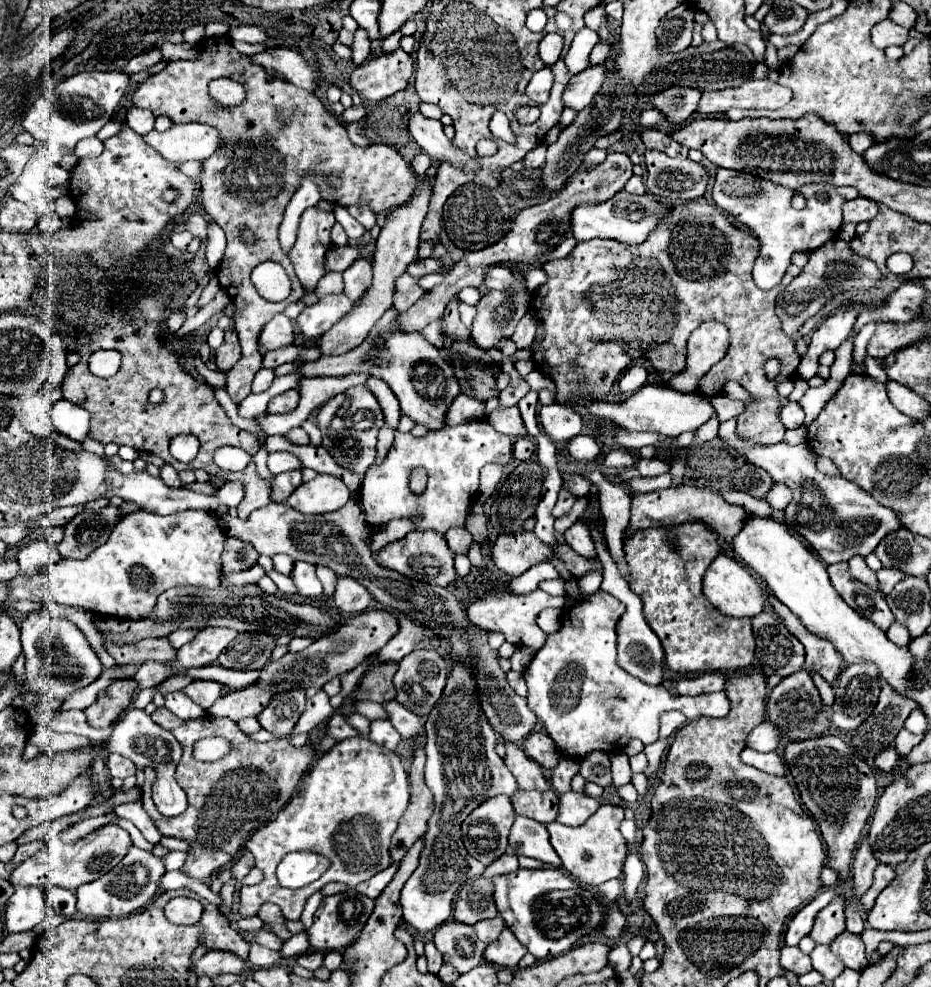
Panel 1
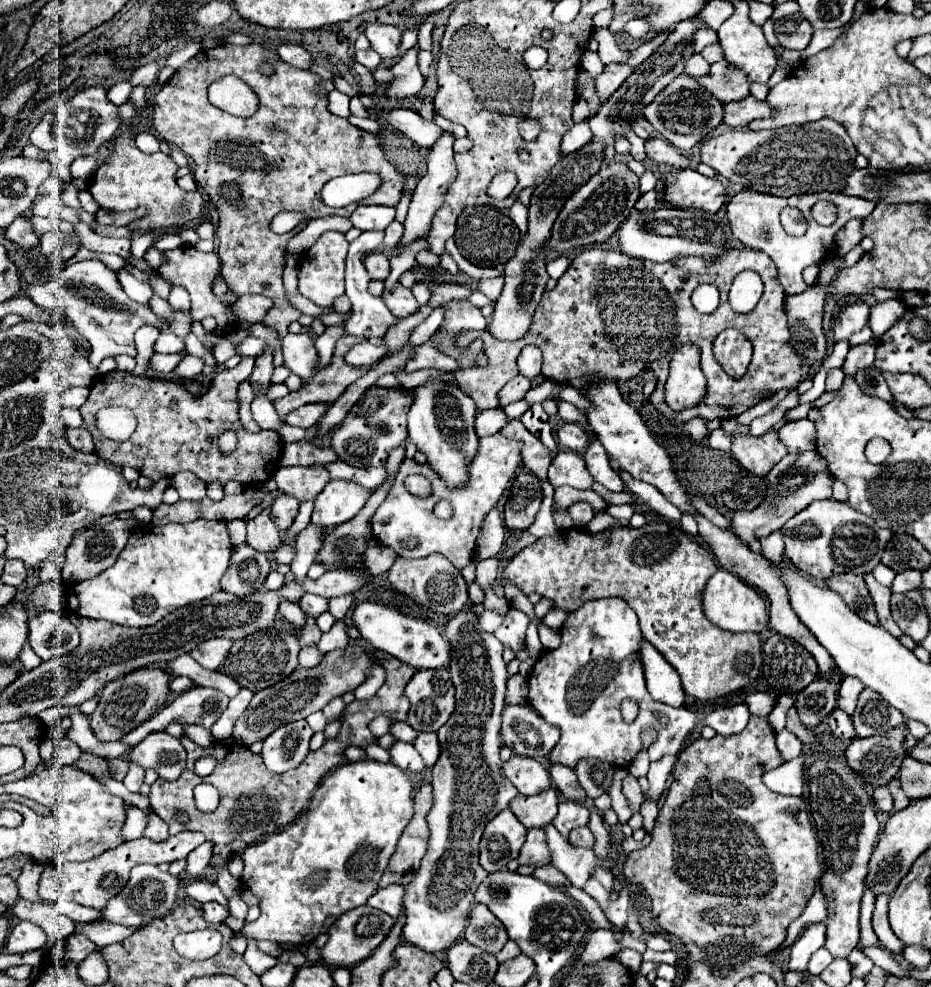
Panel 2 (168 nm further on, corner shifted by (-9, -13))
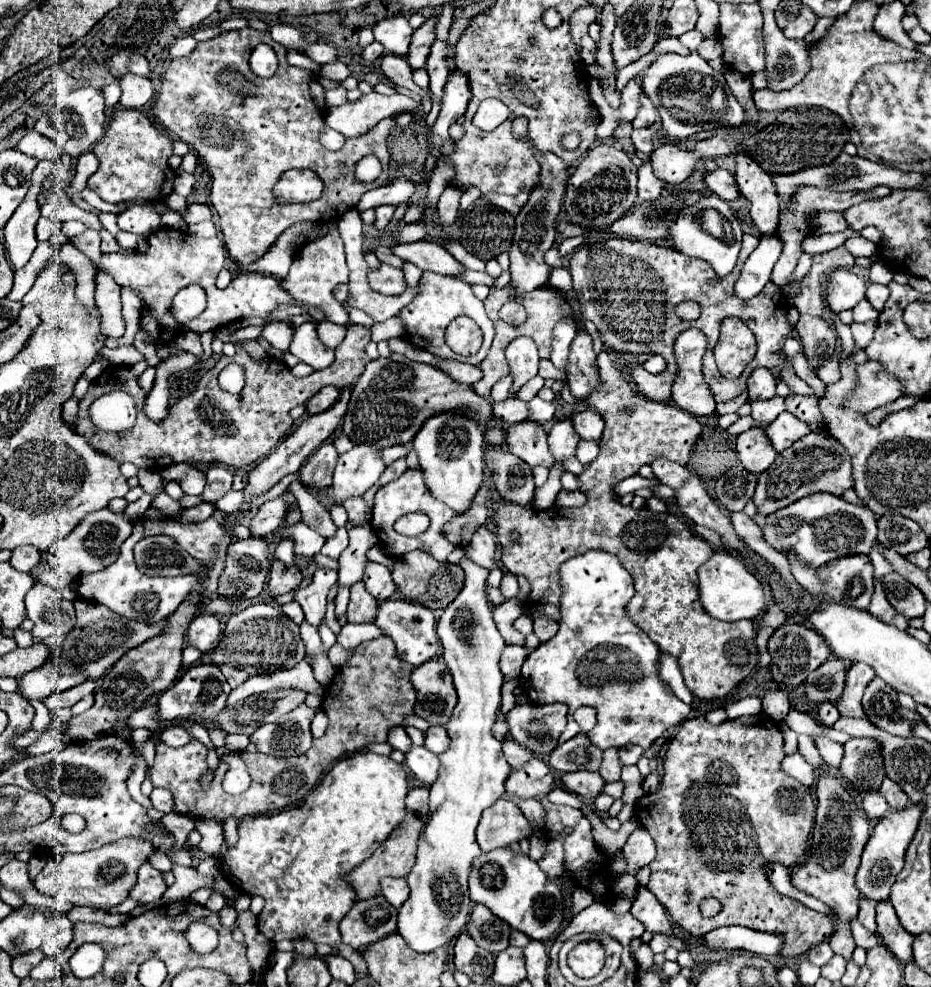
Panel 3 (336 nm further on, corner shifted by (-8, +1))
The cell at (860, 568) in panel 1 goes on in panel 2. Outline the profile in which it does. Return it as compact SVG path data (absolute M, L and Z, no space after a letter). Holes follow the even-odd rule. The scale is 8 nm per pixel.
M871 573L865 575L865 583L867 583L867 589L869 589L871 597L873 597L873 603L875 603L875 609L877 609L877 617L879 617L881 627L887 629L887 631L889 631L891 635L895 635L895 637L903 635L901 629L897 627L897 623L895 623L893 617L891 617L891 609L889 609L891 589L885 587L885 585L881 585L881 583L877 583Z

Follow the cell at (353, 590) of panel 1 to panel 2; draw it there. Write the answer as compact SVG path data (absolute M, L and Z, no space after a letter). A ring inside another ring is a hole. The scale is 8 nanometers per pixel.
M359 601L351 613L351 625L357 627L363 639L373 643L377 649L397 657L399 661L415 667L415 669L437 669L443 667L445 661L451 657L451 645L445 641L441 631L423 621L423 619L413 619L407 617L399 611L393 611L391 607L385 607L381 603L371 603L371 601Z

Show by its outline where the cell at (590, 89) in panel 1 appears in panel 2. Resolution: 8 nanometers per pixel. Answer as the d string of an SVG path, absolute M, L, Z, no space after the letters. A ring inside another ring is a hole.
M611 63L603 69L601 75L595 77L595 91L597 91L597 97L603 101L607 101L615 89L633 73L633 67L629 65L617 65L617 63Z

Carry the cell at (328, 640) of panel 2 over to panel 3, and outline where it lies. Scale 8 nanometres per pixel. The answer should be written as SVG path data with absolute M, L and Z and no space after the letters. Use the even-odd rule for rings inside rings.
M342 587L336 595L336 615L340 617L342 613L346 613L346 605L348 605L348 597L350 597L350 587Z

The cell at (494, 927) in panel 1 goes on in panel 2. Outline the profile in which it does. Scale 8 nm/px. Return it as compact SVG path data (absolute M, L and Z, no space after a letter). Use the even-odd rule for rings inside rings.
M507 941L507 943L505 943L505 947L499 951L499 955L495 955L495 957L497 957L497 961L499 961L499 963L503 963L503 961L507 961L507 959L517 957L519 953L521 953L521 949L519 949L513 941Z

